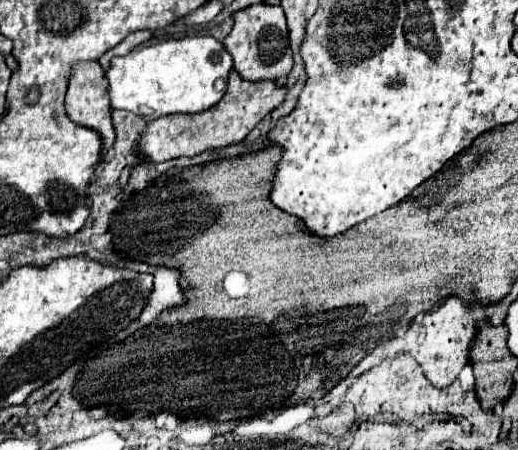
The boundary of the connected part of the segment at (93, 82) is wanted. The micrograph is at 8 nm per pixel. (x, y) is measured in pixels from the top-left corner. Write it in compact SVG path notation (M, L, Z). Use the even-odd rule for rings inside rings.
M84 61L74 67L68 93L66 93L66 113L68 117L88 129L94 129L100 139L102 139L102 157L108 153L108 149L114 145L116 131L112 125L112 115L110 115L110 95L108 95L108 81L104 77L104 69L96 61Z

